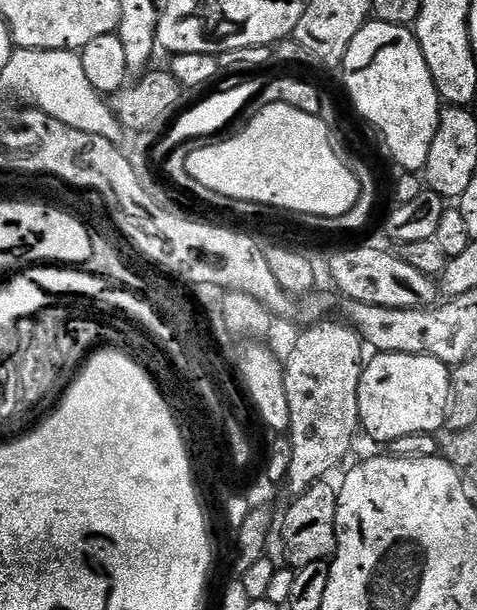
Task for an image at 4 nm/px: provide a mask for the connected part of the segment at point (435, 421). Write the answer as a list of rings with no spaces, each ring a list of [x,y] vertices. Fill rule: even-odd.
[[[382,353],[372,354],[372,359],[368,358],[363,363],[363,372],[359,378],[359,388],[357,389],[357,409],[359,410],[359,426],[363,431],[367,430],[367,435],[371,439],[383,445],[389,445],[393,441],[397,441],[397,437],[405,437],[409,433],[429,433],[435,435],[444,430],[447,422],[447,412],[451,410],[451,372],[452,368],[446,363],[437,361],[437,357],[429,357],[428,355],[414,355],[413,353]]]

